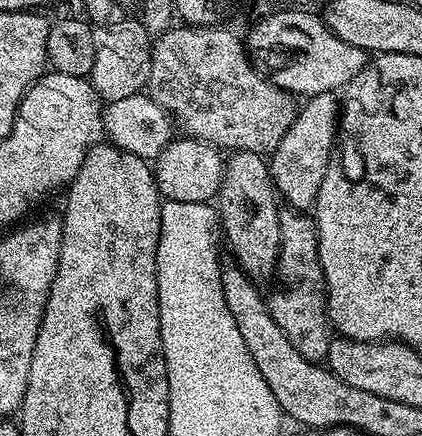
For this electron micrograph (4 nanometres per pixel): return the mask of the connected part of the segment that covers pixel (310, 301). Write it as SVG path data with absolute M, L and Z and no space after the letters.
M284 208L279 215L279 259L277 278L279 286L266 298L277 327L297 347L307 361L322 362L333 340L331 320L327 317L327 284L321 271L319 240L315 222L306 212Z

